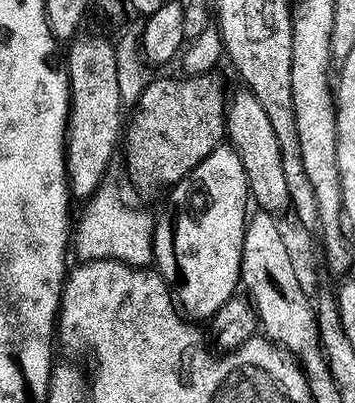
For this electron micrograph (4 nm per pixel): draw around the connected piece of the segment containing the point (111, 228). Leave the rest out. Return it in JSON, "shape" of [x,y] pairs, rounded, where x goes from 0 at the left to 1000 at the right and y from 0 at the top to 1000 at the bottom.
{"shape":[[[279,464],[262,486],[239,499],[231,548],[217,548],[203,586],[206,623],[220,623],[220,645],[335,645],[341,655],[411,660],[425,653],[434,630],[437,538],[397,526],[389,516],[363,516],[344,486],[321,467]]]}

